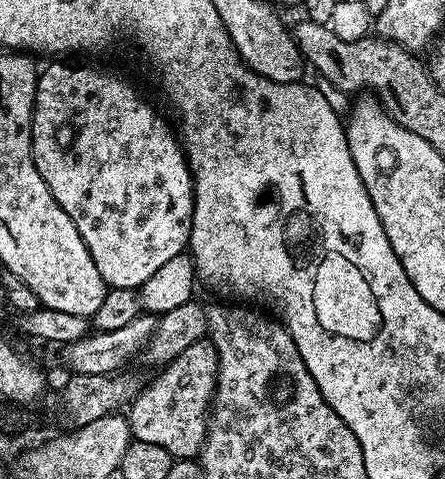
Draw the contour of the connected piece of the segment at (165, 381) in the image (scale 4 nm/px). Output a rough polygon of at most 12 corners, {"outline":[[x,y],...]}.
{"outline":[[210,340],[148,380],[131,436],[195,459],[219,360]]}

